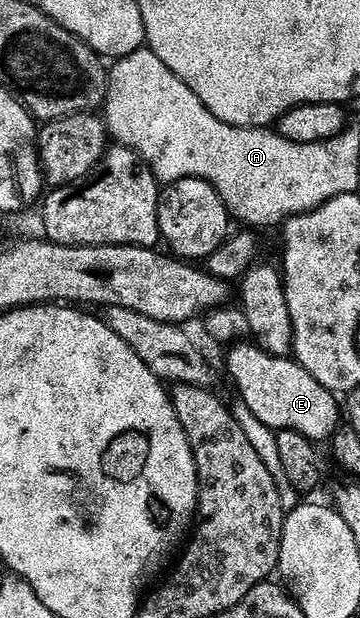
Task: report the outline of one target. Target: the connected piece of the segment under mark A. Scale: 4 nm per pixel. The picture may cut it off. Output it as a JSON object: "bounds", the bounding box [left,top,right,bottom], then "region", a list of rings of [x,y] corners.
{"bounds":[103,46,342,225],"region":[[[141,46],[138,52],[129,52],[122,60],[113,64],[109,81],[105,84],[105,116],[103,124],[114,136],[118,145],[131,149],[161,179],[161,182],[181,180],[184,176],[194,176],[206,180],[217,192],[224,211],[234,221],[242,220],[242,225],[267,224],[271,220],[282,221],[298,212],[306,212],[318,204],[342,195],[341,164],[332,143],[304,144],[291,142],[277,135],[276,131],[261,126],[240,128],[217,120],[204,106],[192,90],[180,78],[171,74],[159,58],[148,47]]]}

